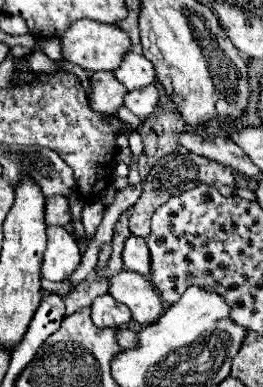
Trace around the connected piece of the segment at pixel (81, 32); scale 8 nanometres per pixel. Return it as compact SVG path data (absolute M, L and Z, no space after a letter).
M78 20L78 24L72 24L66 30L66 34L62 34L64 60L84 68L86 72L100 72L100 70L114 72L130 50L132 50L130 36L116 24L98 24L94 20Z

